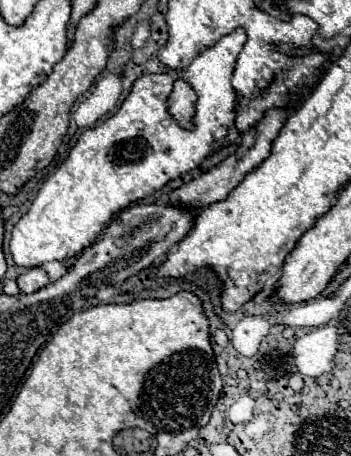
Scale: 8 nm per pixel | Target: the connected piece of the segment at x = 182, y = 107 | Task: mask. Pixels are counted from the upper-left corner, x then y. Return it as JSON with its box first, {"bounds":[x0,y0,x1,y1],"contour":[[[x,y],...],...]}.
{"bounds":[168,78,198,128],"contour":[[[176,78],[172,94],[168,96],[168,112],[180,124],[180,128],[194,128],[192,118],[194,118],[196,100],[198,96],[192,90],[192,86],[186,80]]]}

